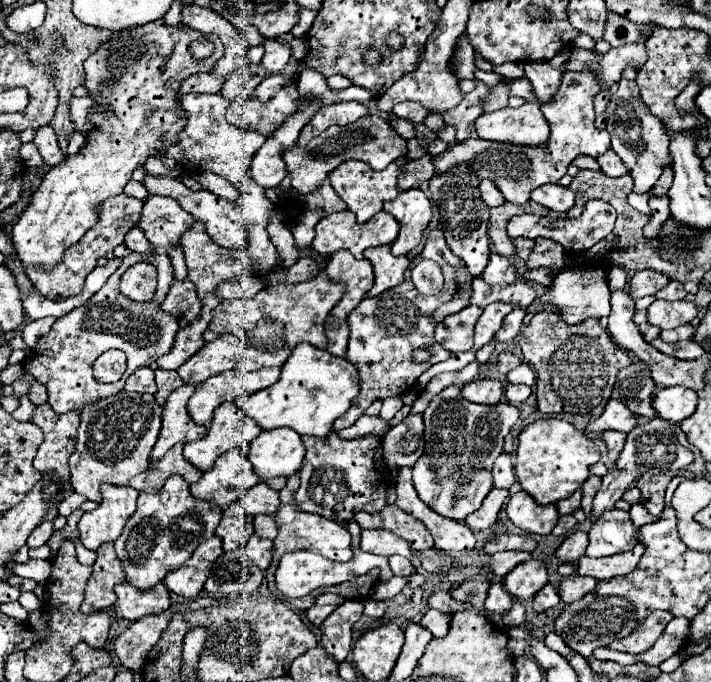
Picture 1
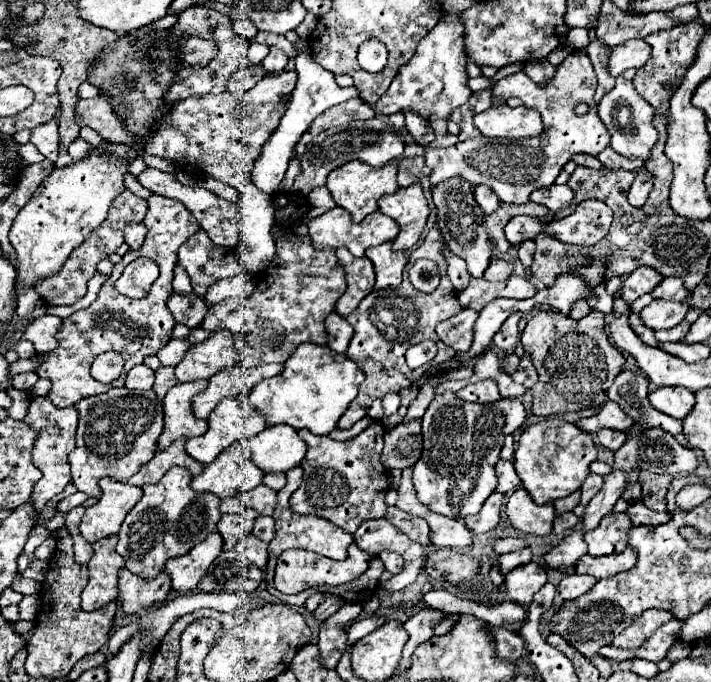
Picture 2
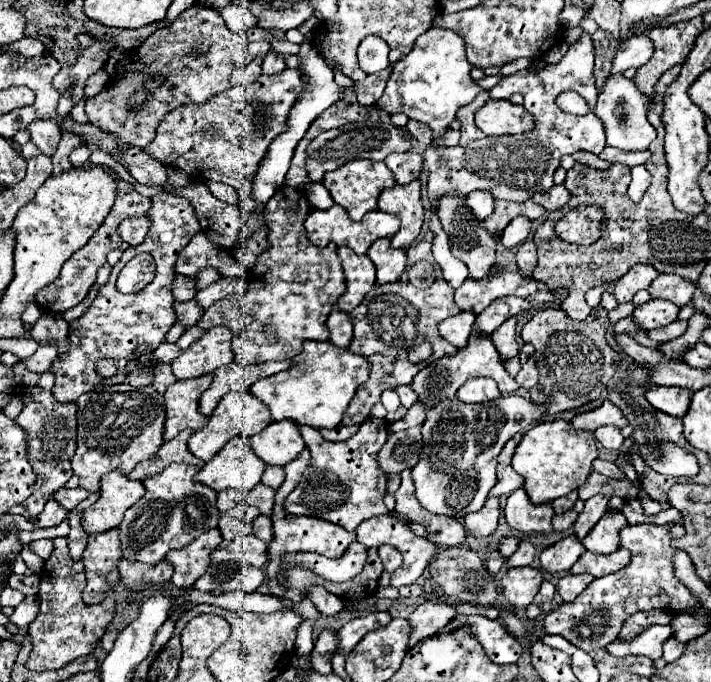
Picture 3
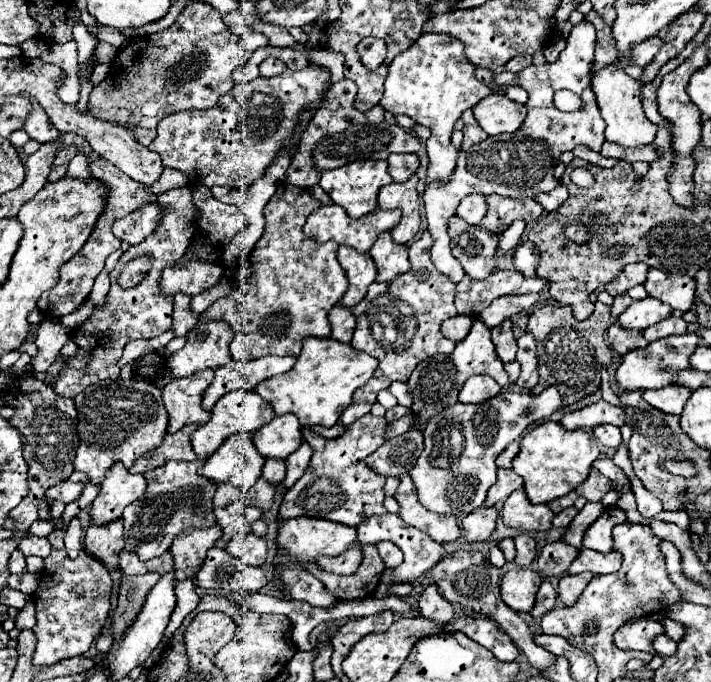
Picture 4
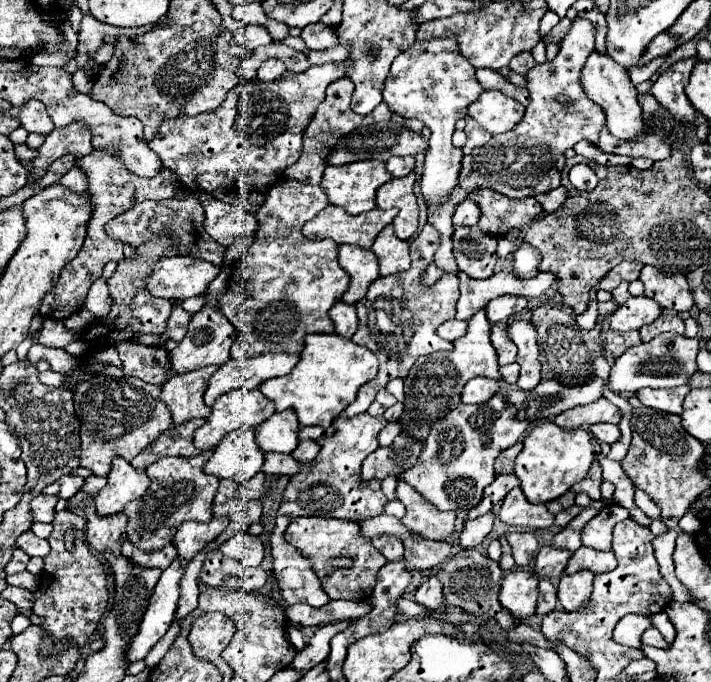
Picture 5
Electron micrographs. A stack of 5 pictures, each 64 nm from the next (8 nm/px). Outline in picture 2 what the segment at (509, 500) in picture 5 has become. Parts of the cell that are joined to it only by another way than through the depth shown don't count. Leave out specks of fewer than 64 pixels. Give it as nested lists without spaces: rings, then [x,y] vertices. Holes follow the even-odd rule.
[[[518,488],[506,504],[506,514],[510,524],[526,534],[550,534],[556,510],[552,504],[534,504],[524,488]]]

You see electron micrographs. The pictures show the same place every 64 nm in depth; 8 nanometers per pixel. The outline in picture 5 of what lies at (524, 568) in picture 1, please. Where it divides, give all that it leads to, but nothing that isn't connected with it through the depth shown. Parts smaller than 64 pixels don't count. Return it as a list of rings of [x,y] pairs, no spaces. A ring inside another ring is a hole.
[[[510,572],[502,580],[500,588],[500,604],[516,618],[528,620],[536,614],[536,598],[538,598],[538,578],[532,572]]]

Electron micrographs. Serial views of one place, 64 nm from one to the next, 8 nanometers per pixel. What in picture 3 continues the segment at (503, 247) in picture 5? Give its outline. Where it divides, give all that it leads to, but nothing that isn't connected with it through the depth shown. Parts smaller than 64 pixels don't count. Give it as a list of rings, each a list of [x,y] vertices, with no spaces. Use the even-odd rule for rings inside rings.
[[[518,216],[508,224],[508,228],[504,228],[504,232],[500,236],[500,244],[504,248],[520,246],[528,238],[530,232],[532,232],[532,222],[528,218],[524,218],[524,216]]]

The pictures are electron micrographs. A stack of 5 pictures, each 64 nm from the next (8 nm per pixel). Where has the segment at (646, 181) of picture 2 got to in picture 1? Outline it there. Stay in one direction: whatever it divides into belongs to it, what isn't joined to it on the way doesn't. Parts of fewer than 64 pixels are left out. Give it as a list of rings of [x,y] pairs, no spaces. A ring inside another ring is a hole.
[[[630,192],[628,196],[628,204],[644,214],[650,214],[650,206],[648,206],[648,200],[650,200],[650,194],[638,194],[638,192]]]

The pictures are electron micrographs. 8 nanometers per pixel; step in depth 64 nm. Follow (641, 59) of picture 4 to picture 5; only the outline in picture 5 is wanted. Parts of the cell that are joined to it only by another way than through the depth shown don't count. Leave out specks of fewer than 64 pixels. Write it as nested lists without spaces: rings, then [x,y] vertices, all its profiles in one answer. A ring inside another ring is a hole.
[[[662,32],[660,36],[656,36],[656,40],[652,40],[652,44],[648,46],[648,50],[642,56],[642,62],[650,62],[656,56],[668,56],[670,52],[674,52],[680,46],[680,40],[676,40],[676,36]]]

